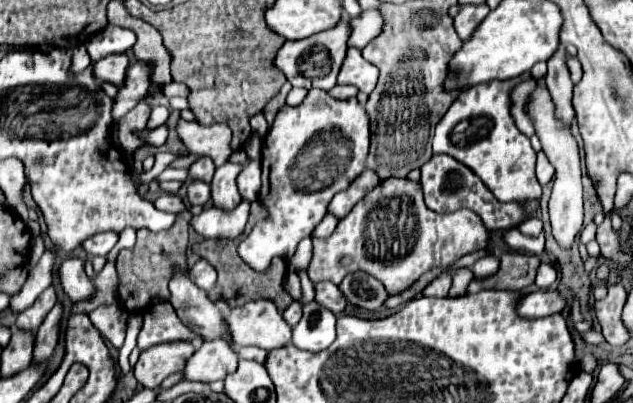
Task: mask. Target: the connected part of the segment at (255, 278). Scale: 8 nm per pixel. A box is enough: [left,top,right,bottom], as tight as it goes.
[217,239,293,311]

